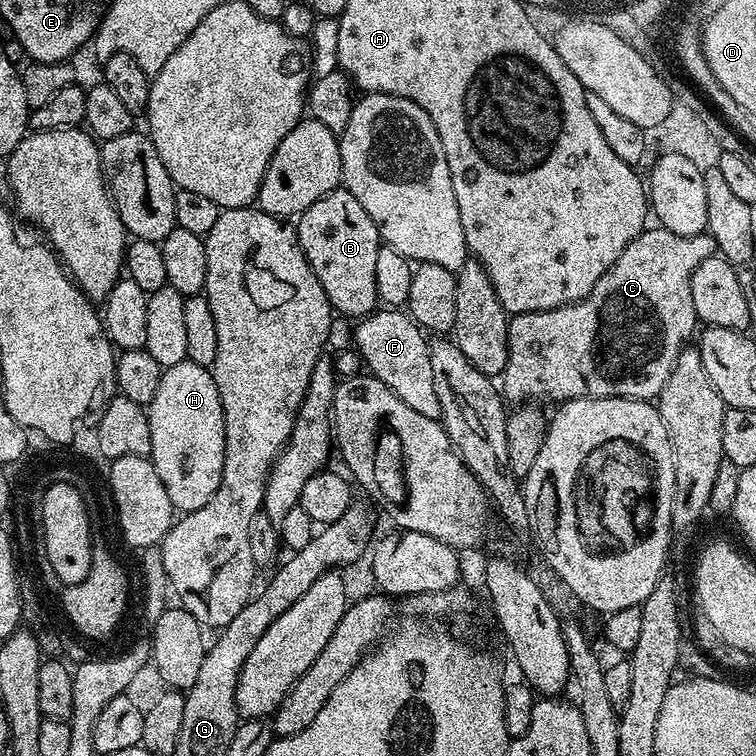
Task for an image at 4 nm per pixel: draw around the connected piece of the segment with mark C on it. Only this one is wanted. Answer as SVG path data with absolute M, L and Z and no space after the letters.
M652 226L641 232L635 240L632 240L630 246L626 246L626 250L622 250L618 262L610 270L606 270L606 274L602 274L602 278L598 278L594 290L590 290L590 294L586 294L586 298L576 300L573 304L563 304L560 308L551 308L541 312L515 313L508 322L508 361L502 373L502 381L504 380L504 384L502 382L503 399L508 402L513 400L511 403L516 406L523 405L525 402L544 402L540 400L556 400L555 402L577 400L583 396L621 396L631 400L655 401L666 386L680 353L691 341L688 339L691 338L692 331L694 331L694 336L698 328L694 298L690 298L690 278L694 274L694 270L698 270L698 262L717 255L717 252L715 242L707 234L683 236L659 226Z

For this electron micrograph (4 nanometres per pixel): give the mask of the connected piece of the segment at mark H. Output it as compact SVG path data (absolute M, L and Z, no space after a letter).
M189 359L178 362L178 366L163 369L158 390L147 404L146 411L150 422L150 459L154 470L158 470L158 478L162 478L162 486L166 486L166 494L170 494L173 509L180 514L202 510L202 506L214 498L214 490L218 490L222 482L222 462L226 450L222 402L211 371Z

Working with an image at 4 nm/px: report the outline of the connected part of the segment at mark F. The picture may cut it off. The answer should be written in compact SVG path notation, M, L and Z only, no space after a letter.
M377 310L357 324L360 325L356 328L356 348L368 367L365 369L390 386L390 390L410 406L410 410L418 410L418 414L426 414L426 418L431 420L440 420L440 404L430 366L430 340L420 325L404 310Z

